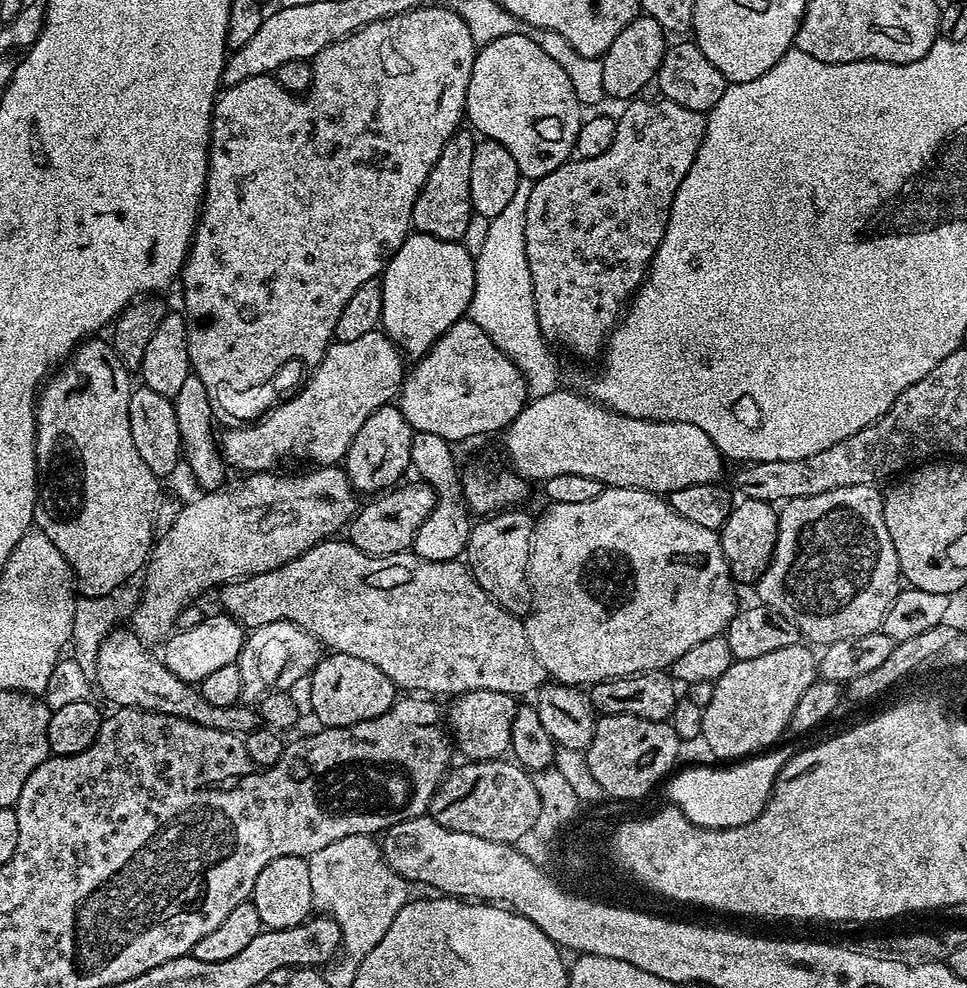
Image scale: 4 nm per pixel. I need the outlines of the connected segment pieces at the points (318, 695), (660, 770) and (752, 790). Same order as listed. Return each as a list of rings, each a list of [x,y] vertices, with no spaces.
[[[332,652],[325,655],[316,663],[310,679],[312,716],[320,719],[319,723],[326,728],[345,728],[378,718],[386,714],[398,699],[396,683],[386,678],[378,666],[362,662],[362,658],[350,658],[350,654]]]
[[[630,714],[600,716],[594,726],[594,738],[584,753],[584,758],[605,797],[640,800],[660,779],[663,781],[677,767],[675,764],[680,756],[680,747],[682,741],[672,729],[671,723],[647,720]]]
[[[790,744],[779,745],[765,751],[747,757],[731,766],[716,766],[720,768],[688,768],[682,772],[677,771],[668,781],[666,794],[667,800],[673,807],[686,814],[686,818],[700,828],[733,828],[734,826],[750,823],[768,804],[772,795],[772,788],[776,782],[776,776],[784,768],[790,757],[796,753],[795,746]]]

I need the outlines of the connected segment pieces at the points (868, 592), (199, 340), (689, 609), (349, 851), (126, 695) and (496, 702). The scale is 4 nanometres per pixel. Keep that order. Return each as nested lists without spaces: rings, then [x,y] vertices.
[[[871,484],[862,486],[842,486],[838,490],[830,490],[826,494],[814,494],[810,498],[794,498],[787,501],[779,509],[778,534],[776,545],[772,551],[772,558],[768,561],[768,568],[760,576],[754,585],[754,591],[760,595],[759,603],[766,608],[772,608],[782,618],[794,622],[801,637],[813,645],[827,646],[834,642],[841,642],[842,639],[856,639],[859,636],[866,636],[871,632],[881,631],[887,612],[891,604],[902,589],[902,577],[900,574],[900,563],[898,554],[894,554],[894,542],[890,542],[890,530],[886,530],[886,518],[884,517],[884,496],[879,487]]]
[[[421,6],[406,14],[370,22],[345,40],[332,41],[326,50],[322,50],[311,61],[312,84],[303,94],[288,92],[276,79],[267,75],[246,78],[234,86],[224,88],[217,95],[216,105],[212,108],[212,133],[208,139],[208,177],[204,183],[204,198],[182,273],[182,315],[188,331],[188,357],[192,363],[192,372],[202,382],[202,386],[206,386],[211,415],[216,415],[224,426],[232,426],[237,422],[255,422],[265,415],[270,403],[266,397],[260,396],[259,388],[270,383],[276,371],[286,367],[291,360],[301,360],[309,366],[322,362],[328,353],[329,344],[333,343],[338,318],[342,318],[346,302],[354,298],[354,290],[366,282],[376,280],[388,265],[388,259],[409,236],[414,202],[434,162],[438,162],[442,146],[446,146],[446,142],[450,142],[453,134],[461,131],[465,123],[466,94],[477,51],[470,29],[459,13],[451,7]]]
[[[605,487],[598,498],[590,498],[590,502],[561,504],[549,503],[548,509],[534,520],[532,530],[532,553],[528,563],[528,585],[532,587],[532,611],[524,620],[524,629],[530,638],[530,646],[542,662],[545,673],[553,681],[573,686],[591,686],[603,680],[613,680],[615,676],[633,676],[635,672],[654,672],[667,669],[679,658],[691,650],[698,642],[706,642],[706,638],[721,635],[738,611],[736,604],[737,585],[728,568],[728,560],[722,554],[720,537],[715,532],[697,526],[682,518],[668,505],[663,495],[647,492],[641,488]]]
[[[347,836],[338,842],[330,842],[322,850],[318,850],[313,856],[307,857],[308,869],[310,870],[310,894],[312,895],[312,907],[318,913],[325,912],[331,923],[338,926],[339,943],[342,952],[352,959],[353,965],[360,964],[382,938],[386,938],[386,930],[390,930],[390,922],[398,918],[398,910],[408,903],[410,899],[409,881],[401,878],[384,861],[381,845],[371,836]]]
[[[113,629],[101,642],[94,678],[95,689],[113,707],[142,709],[144,712],[162,713],[182,717],[207,729],[222,730],[245,736],[263,727],[259,711],[252,706],[239,704],[234,707],[213,706],[202,698],[199,689],[172,674],[156,657],[148,652],[144,642],[131,629]]]
[[[498,690],[463,692],[446,708],[446,724],[450,729],[454,748],[465,761],[499,760],[509,751],[511,723],[514,721],[517,697]]]

